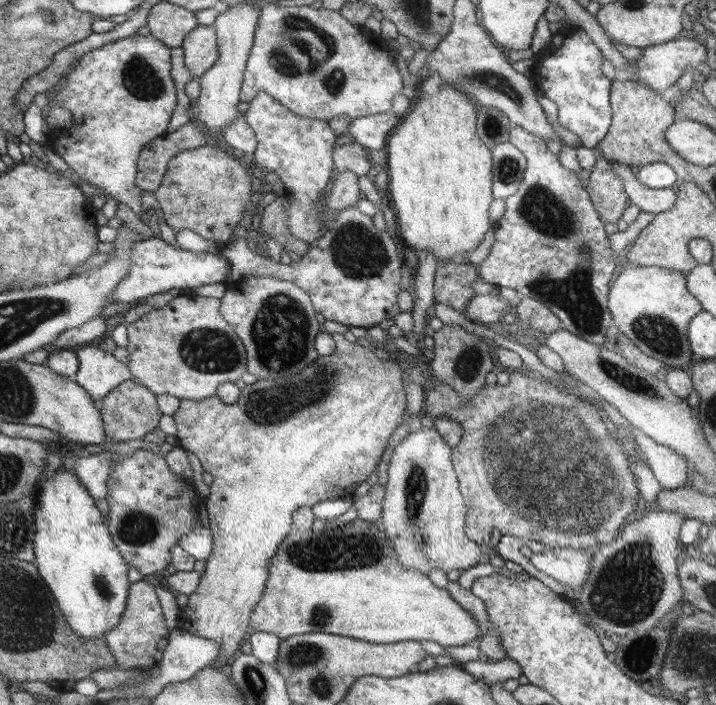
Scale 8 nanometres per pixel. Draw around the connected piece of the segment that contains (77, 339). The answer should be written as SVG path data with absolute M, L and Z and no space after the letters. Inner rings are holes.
M97 317L93 320L88 320L75 328L68 328L60 332L55 340L51 344L47 344L46 348L51 353L55 351L61 351L67 348L67 346L76 346L81 343L89 343L97 336L101 336L106 327L103 317Z

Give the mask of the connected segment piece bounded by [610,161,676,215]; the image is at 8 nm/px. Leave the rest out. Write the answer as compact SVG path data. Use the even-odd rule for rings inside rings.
M615 161L610 165L614 173L621 179L629 203L636 204L641 211L656 215L669 210L673 206L676 192L671 187L657 190L645 188L636 181L636 175L631 173L629 165Z

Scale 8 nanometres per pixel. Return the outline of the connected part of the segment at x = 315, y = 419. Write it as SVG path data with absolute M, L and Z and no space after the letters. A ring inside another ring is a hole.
M333 333L331 337L335 342L336 351L328 356L317 356L317 359L309 367L306 367L295 375L280 377L274 380L259 379L253 382L253 384L245 386L239 393L237 400L231 405L225 405L222 401L218 400L216 395L198 401L183 399L179 401L179 408L172 415L176 427L174 435L178 439L178 445L184 450L189 450L191 454L195 454L202 466L202 470L209 472L213 478L213 482L209 487L209 495L204 501L206 511L208 512L209 528L212 532L212 552L205 559L199 586L188 595L186 607L181 609L179 613L177 627L183 633L189 633L193 636L200 636L201 638L218 642L218 653L216 656L218 662L224 662L228 656L233 656L233 650L239 648L241 638L243 638L243 634L247 630L247 622L251 622L251 606L256 606L259 602L260 596L263 594L264 584L267 583L268 560L275 555L279 544L283 542L285 536L292 530L294 511L299 507L311 507L324 500L351 497L357 486L361 482L366 481L371 472L379 465L380 456L384 454L388 439L397 426L401 425L401 421L403 421L406 398L404 397L404 388L401 383L401 368L395 366L395 364L391 364L391 362L377 360L373 352L355 343L350 344L339 333Z

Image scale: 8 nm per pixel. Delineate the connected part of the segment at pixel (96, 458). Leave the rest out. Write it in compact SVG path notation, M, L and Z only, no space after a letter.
M102 452L100 454L80 457L72 467L73 476L81 482L94 499L106 498L107 474L112 471L114 460L112 454Z

